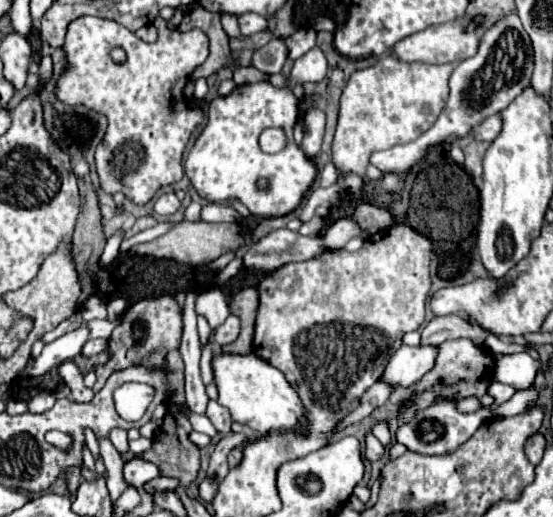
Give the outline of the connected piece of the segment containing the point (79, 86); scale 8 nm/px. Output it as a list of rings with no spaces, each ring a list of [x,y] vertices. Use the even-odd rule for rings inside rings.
[[[160,17],[154,25],[158,29],[158,41],[146,43],[110,19],[76,19],[70,23],[64,43],[68,69],[56,85],[60,101],[84,105],[108,117],[108,131],[96,149],[96,169],[102,191],[122,191],[138,205],[148,203],[160,187],[184,177],[182,153],[202,121],[202,111],[190,109],[182,91],[192,71],[202,65],[210,53],[208,35],[204,31],[172,31]],[[114,47],[126,49],[128,59],[124,65],[116,65],[110,59]]]

